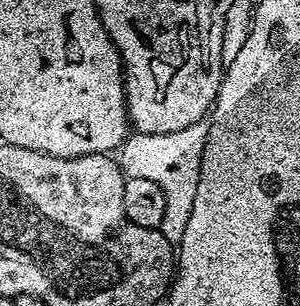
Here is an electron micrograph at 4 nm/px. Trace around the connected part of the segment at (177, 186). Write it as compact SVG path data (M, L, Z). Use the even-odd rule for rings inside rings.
M202 120L200 122L196 122L195 124L191 124L187 128L179 128L178 131L163 132L162 134L138 134L133 132L130 133L128 137L126 137L125 141L121 143L119 147L119 153L116 155L117 163L121 165L121 170L125 174L126 178L134 178L135 176L140 176L140 178L143 180L152 180L155 184L159 184L159 188L163 188L163 201L166 203L166 205L163 208L163 220L161 221L159 229L161 231L161 235L163 235L167 241L174 244L180 244L180 242L183 240L183 231L187 229L187 220L191 220L191 208L195 204L195 192L197 189L199 189L199 168L201 167L201 153L207 144L208 131L208 121Z

